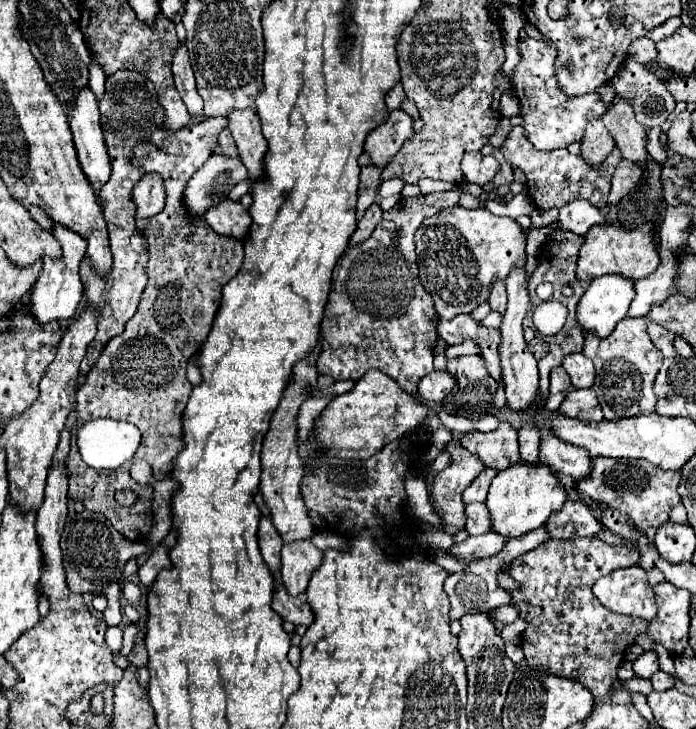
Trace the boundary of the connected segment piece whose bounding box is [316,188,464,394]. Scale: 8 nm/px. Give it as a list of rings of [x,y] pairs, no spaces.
[[[454,188],[440,194],[400,198],[392,210],[384,212],[380,224],[376,226],[376,230],[368,240],[356,246],[348,246],[348,250],[334,268],[332,292],[322,320],[322,348],[316,360],[316,368],[320,374],[330,374],[334,380],[358,380],[364,376],[366,370],[378,368],[390,378],[398,380],[406,392],[416,394],[420,378],[434,370],[432,360],[434,360],[434,346],[438,340],[436,336],[438,316],[432,304],[432,296],[424,292],[418,278],[414,232],[418,230],[424,218],[434,216],[442,208],[456,206],[462,194],[464,192],[460,192],[460,188]]]

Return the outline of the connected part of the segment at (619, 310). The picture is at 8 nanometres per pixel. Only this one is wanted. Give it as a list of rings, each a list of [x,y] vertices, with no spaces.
[[[600,276],[580,298],[576,318],[584,330],[594,330],[598,336],[606,338],[628,314],[632,296],[632,280],[624,280],[624,276]]]

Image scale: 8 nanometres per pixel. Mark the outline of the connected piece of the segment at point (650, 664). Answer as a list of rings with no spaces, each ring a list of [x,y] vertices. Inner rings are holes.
[[[654,650],[644,652],[634,660],[634,672],[640,678],[650,678],[656,670],[658,670],[658,654]]]

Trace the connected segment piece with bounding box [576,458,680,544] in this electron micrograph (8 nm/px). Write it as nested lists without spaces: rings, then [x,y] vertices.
[[[592,458],[592,476],[588,476],[588,480],[578,480],[576,492],[580,492],[580,496],[586,496],[588,500],[592,500],[592,504],[608,504],[608,508],[616,508],[618,512],[624,512],[626,516],[630,516],[630,520],[636,524],[636,528],[640,528],[640,532],[644,532],[644,536],[648,536],[648,542],[652,544],[652,536],[656,534],[656,528],[660,528],[660,524],[668,522],[670,510],[676,504],[680,504],[680,496],[676,492],[678,482],[680,482],[680,472],[662,470],[662,468],[646,470],[642,466],[642,460]]]

